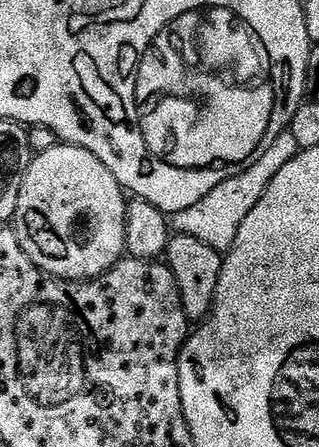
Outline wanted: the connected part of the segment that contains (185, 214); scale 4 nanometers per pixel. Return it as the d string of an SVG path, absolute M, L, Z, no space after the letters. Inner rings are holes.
M284 130L284 133L274 140L237 176L231 176L226 182L214 186L214 190L210 190L210 194L206 194L202 202L194 202L194 206L175 213L175 231L181 236L198 238L198 242L206 242L206 246L210 246L215 252L228 253L234 246L234 238L238 238L238 230L242 230L242 222L246 222L246 214L250 214L250 210L258 206L274 174L278 174L278 170L282 170L282 166L286 166L286 162L293 160L297 152L301 151L291 131Z

